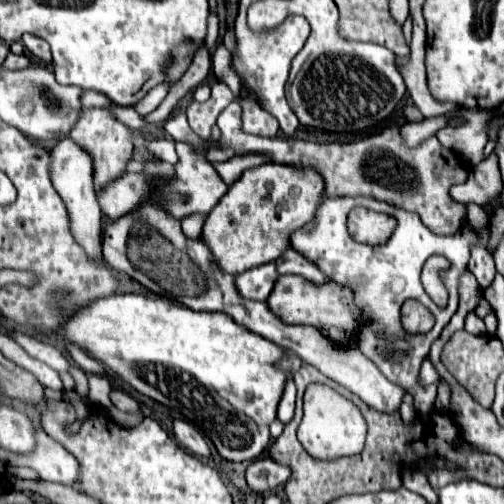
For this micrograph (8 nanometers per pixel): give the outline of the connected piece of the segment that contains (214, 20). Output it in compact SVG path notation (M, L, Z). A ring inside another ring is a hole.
M211 12L207 22L207 36L205 39L206 47L213 49L219 39L219 20L215 13Z

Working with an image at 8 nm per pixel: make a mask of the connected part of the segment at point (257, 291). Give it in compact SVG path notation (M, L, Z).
M273 262L263 264L259 268L251 268L239 276L235 276L235 288L239 288L239 294L247 296L249 300L267 300L277 276L279 274L277 274Z

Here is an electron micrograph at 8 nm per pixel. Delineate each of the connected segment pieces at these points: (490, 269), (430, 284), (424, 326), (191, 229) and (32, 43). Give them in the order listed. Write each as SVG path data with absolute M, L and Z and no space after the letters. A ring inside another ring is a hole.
M479 230L477 232L477 244L471 248L471 260L469 268L475 274L479 288L485 290L491 286L491 280L495 276L495 264L493 256L487 252L487 240L489 240L489 230Z
M431 256L421 272L421 282L425 292L431 296L431 300L435 304L445 304L447 302L447 290L443 286L443 282L439 280L439 270L447 268L447 260L443 256Z
M407 300L401 308L401 322L403 328L411 334L415 332L429 332L433 328L433 316L431 312L419 304L417 300Z
M193 214L193 216L183 218L183 222L181 222L183 234L185 234L187 238L199 238L201 228L203 228L203 222L205 222L205 216L203 216L203 214Z
M25 34L25 36L21 38L21 42L23 42L23 46L25 46L33 56L41 58L43 62L51 62L51 48L49 48L49 44L47 44L45 40L41 40L41 38L37 38L37 36L31 36L31 34Z

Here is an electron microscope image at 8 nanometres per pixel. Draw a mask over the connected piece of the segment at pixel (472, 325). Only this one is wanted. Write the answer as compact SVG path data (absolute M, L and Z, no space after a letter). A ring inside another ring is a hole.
M469 312L467 320L465 320L465 330L471 334L485 334L485 324L475 312Z

